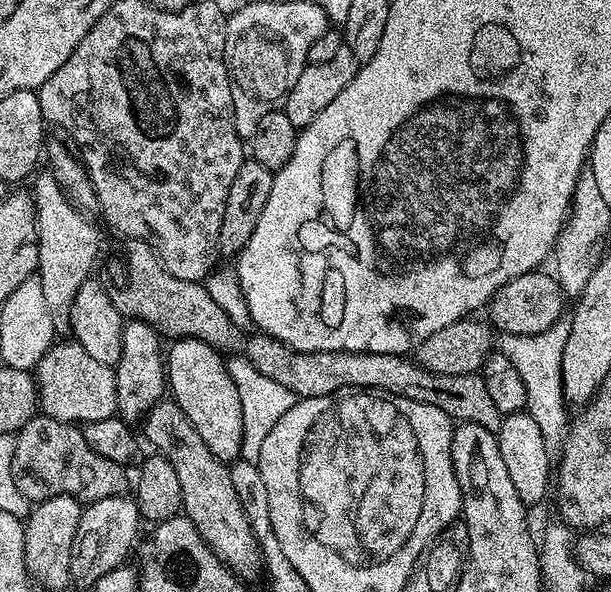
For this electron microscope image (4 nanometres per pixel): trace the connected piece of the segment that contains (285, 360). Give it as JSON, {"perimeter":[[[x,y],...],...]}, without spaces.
{"perimeter":[[[261,332],[255,335],[246,346],[245,357],[269,380],[276,381],[299,399],[324,400],[328,395],[352,386],[359,390],[394,394],[398,398],[407,398],[420,404],[432,404],[432,408],[440,408],[440,412],[449,414],[451,419],[462,424],[479,426],[491,432],[497,432],[501,428],[504,416],[493,404],[481,373],[460,376],[437,374],[428,372],[415,361],[408,362],[410,360],[407,357],[394,354],[299,354]]]}

